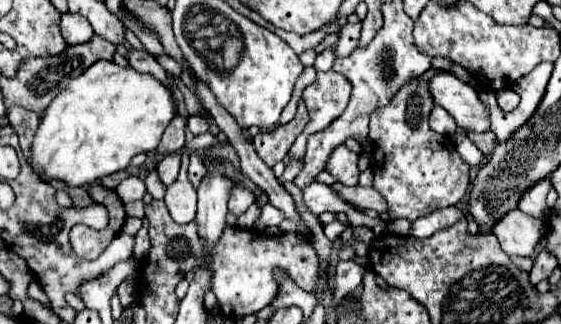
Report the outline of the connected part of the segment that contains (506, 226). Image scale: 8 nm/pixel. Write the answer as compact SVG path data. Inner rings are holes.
M512 209L512 213L504 215L492 227L492 233L498 237L502 249L508 255L530 257L534 253L536 243L544 235L544 221L528 217L526 213L520 213L518 209Z

